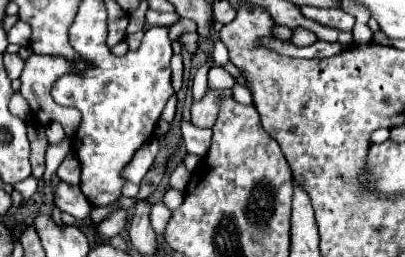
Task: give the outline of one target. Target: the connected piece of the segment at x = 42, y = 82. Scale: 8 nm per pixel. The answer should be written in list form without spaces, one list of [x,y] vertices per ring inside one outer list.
[[[32,54],[32,56],[26,60],[24,72],[22,72],[22,76],[20,76],[20,80],[22,80],[20,94],[26,98],[32,114],[38,118],[38,122],[40,122],[42,126],[48,126],[48,124],[52,124],[52,122],[60,122],[62,128],[64,128],[64,132],[66,132],[66,136],[74,136],[74,134],[76,134],[76,130],[78,130],[78,126],[80,126],[80,112],[78,112],[76,108],[64,108],[64,106],[56,104],[54,98],[52,98],[52,94],[50,94],[50,90],[52,90],[54,82],[56,82],[60,76],[64,76],[64,74],[68,74],[68,72],[74,70],[72,66],[74,66],[74,64],[72,64],[70,60],[66,60],[66,58],[62,58],[62,56]]]

